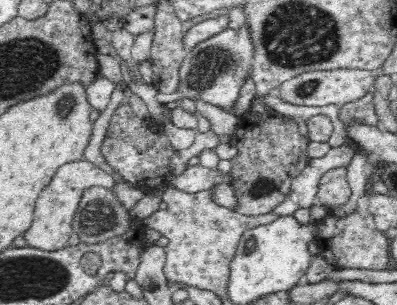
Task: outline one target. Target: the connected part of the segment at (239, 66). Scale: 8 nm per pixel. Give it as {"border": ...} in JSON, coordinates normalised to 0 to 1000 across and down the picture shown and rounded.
{"border":[[[620,66],[620,82],[605,92],[574,89],[479,161],[448,236],[453,269],[443,295],[433,308],[401,308],[390,321],[408,344],[423,334],[443,338],[446,328],[463,328],[463,321],[484,331],[509,328],[509,334],[549,348],[564,367],[594,367],[589,348],[599,341],[605,302],[615,275],[630,269],[640,239],[640,177],[642,138],[635,128],[625,66]]]}

